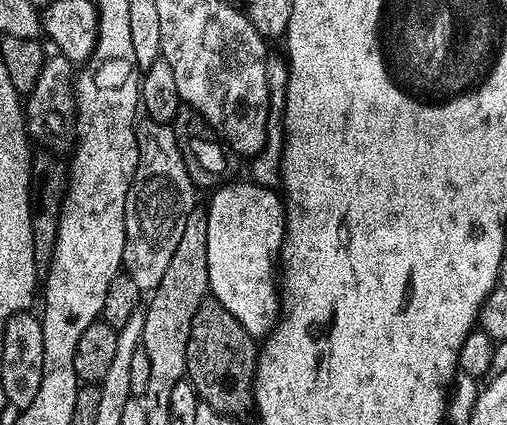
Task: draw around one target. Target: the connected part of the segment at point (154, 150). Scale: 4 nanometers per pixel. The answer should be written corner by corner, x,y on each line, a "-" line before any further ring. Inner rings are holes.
143,119
137,125
134,137
138,143
138,165
124,210
126,237
122,268
138,288
153,290
160,278
164,278
164,270
168,270
168,262
172,262
180,238
184,238
184,226
188,226
188,218
196,210
196,186
178,153
178,143
170,124

